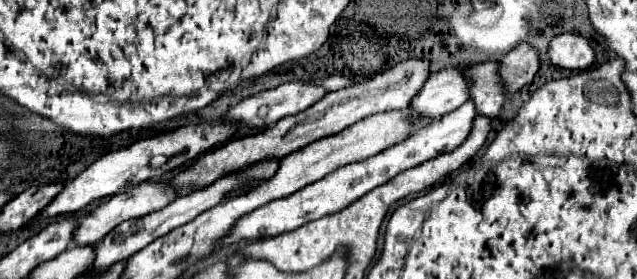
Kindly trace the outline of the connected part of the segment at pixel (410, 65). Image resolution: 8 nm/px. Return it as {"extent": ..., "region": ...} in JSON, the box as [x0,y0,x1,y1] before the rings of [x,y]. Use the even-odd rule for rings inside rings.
{"extent":[170,58,430,196],"region":[[[410,58],[406,62],[400,62],[400,64],[384,70],[382,74],[376,74],[374,78],[350,84],[348,88],[342,88],[336,92],[328,92],[322,100],[318,100],[314,106],[306,108],[302,114],[282,118],[272,128],[266,128],[252,136],[228,140],[226,144],[222,144],[222,146],[214,148],[212,152],[204,154],[202,158],[198,158],[190,170],[180,172],[176,178],[170,180],[170,184],[174,186],[174,190],[178,190],[178,196],[182,196],[182,194],[198,190],[198,188],[226,176],[242,166],[260,162],[262,158],[284,158],[290,152],[300,150],[302,146],[308,146],[310,142],[314,142],[318,138],[338,134],[346,126],[352,126],[354,122],[366,118],[366,116],[386,112],[386,110],[396,110],[396,108],[408,108],[414,94],[418,94],[418,90],[422,90],[426,78],[430,78],[430,60]]]}

